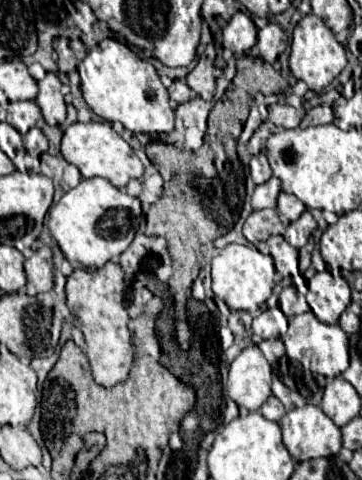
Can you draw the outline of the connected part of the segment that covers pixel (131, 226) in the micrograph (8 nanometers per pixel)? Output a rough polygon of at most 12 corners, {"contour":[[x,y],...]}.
{"contour":[[83,179],[49,209],[49,231],[74,268],[121,255],[139,199]]}

